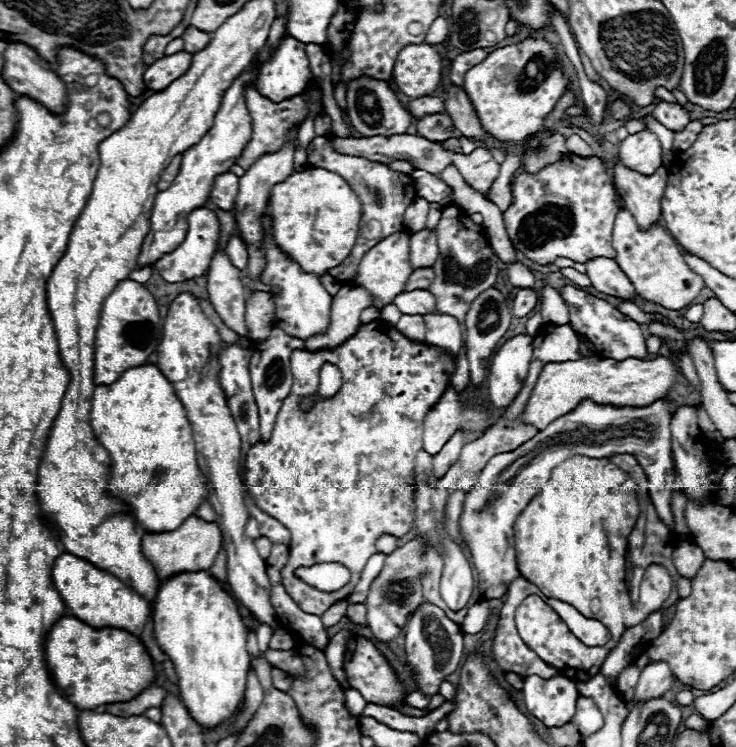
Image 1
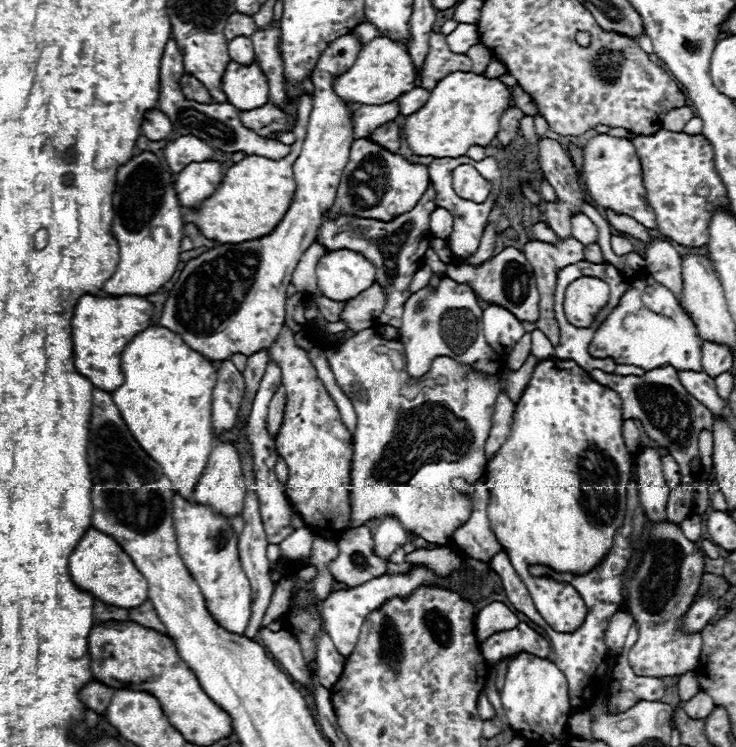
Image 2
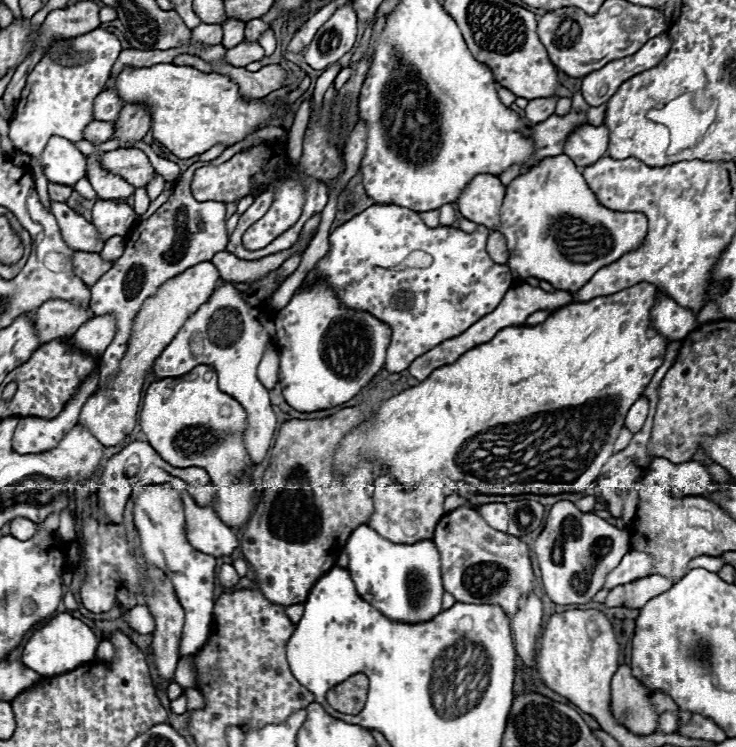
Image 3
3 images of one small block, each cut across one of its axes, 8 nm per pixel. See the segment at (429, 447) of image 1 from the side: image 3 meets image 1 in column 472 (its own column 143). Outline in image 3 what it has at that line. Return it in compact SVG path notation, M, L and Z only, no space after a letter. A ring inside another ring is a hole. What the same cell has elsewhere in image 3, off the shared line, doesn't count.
M196 366L192 372L178 376L178 378L162 378L158 382L152 382L146 390L144 404L140 410L140 426L142 432L146 434L148 442L152 448L172 466L178 468L204 468L212 482L218 488L218 502L216 502L216 512L222 518L222 522L230 526L242 526L248 516L250 516L250 506L252 506L252 496L254 496L254 486L248 476L252 468L252 460L246 454L246 448L242 444L242 430L246 428L246 412L244 408L226 392L222 392L216 384L216 376L212 368L208 366Z

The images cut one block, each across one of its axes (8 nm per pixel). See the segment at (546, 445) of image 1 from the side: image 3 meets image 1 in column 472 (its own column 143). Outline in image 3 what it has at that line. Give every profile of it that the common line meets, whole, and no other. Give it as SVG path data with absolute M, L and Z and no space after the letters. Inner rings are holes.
M148 484L142 486L136 494L136 502L134 502L134 524L140 536L140 550L136 554L136 558L140 560L140 564L150 564L156 566L164 572L176 572L178 580L170 580L174 584L176 596L186 612L186 624L184 624L184 634L182 634L182 642L180 642L180 656L188 656L188 654L196 654L200 652L206 642L210 640L210 624L212 624L212 610L214 610L214 576L216 576L216 558L202 554L198 550L194 550L186 536L184 536L184 508L182 508L182 500L178 496L178 492L174 492L174 488L170 488L168 484Z

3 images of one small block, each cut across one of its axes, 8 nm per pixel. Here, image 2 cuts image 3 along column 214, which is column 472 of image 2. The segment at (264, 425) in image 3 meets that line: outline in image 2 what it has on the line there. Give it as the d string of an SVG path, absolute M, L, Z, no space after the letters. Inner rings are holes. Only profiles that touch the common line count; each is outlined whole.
M442 278L440 286L436 292L422 288L416 294L410 296L410 300L406 302L404 308L404 316L402 316L402 332L400 332L400 342L404 346L404 354L406 354L406 372L408 376L418 376L430 370L430 364L434 360L434 356L448 356L464 366L470 366L474 372L478 374L498 374L504 366L504 358L500 354L496 354L486 338L484 338L484 328L482 328L482 308L478 304L478 298L474 294L474 290L468 284L458 284L452 278Z

